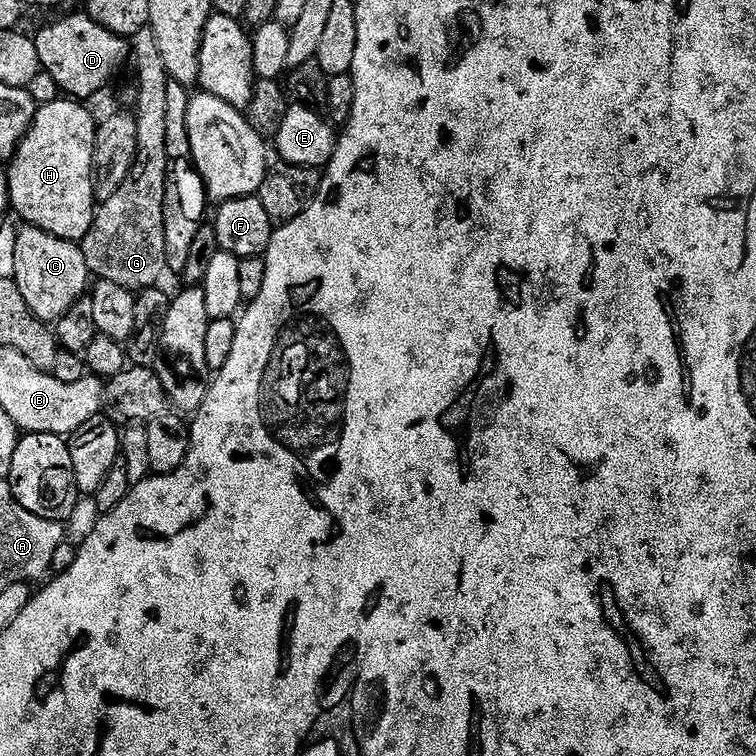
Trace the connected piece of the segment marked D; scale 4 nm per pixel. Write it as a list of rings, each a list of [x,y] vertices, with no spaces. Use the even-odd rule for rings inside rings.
[[[86,14],[79,15],[68,16],[42,29],[35,33],[34,39],[43,72],[58,82],[65,97],[88,102],[119,74],[124,63],[129,63],[130,44],[125,37],[106,30],[106,26],[98,26]]]

